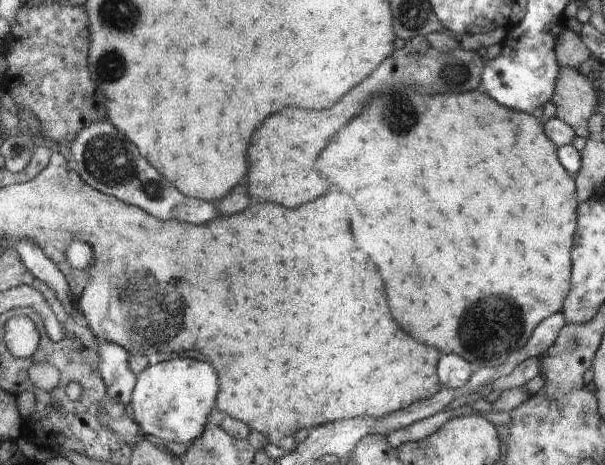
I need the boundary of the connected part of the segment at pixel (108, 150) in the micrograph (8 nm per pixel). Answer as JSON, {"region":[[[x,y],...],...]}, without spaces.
{"region":[[[107,121],[94,123],[81,130],[71,142],[71,151],[72,169],[87,185],[125,203],[140,207],[161,221],[177,219],[179,215],[179,221],[201,225],[217,217],[217,209],[211,203],[183,195],[169,181],[165,181],[155,166],[138,152],[137,147],[131,141],[123,139],[123,135]]]}

